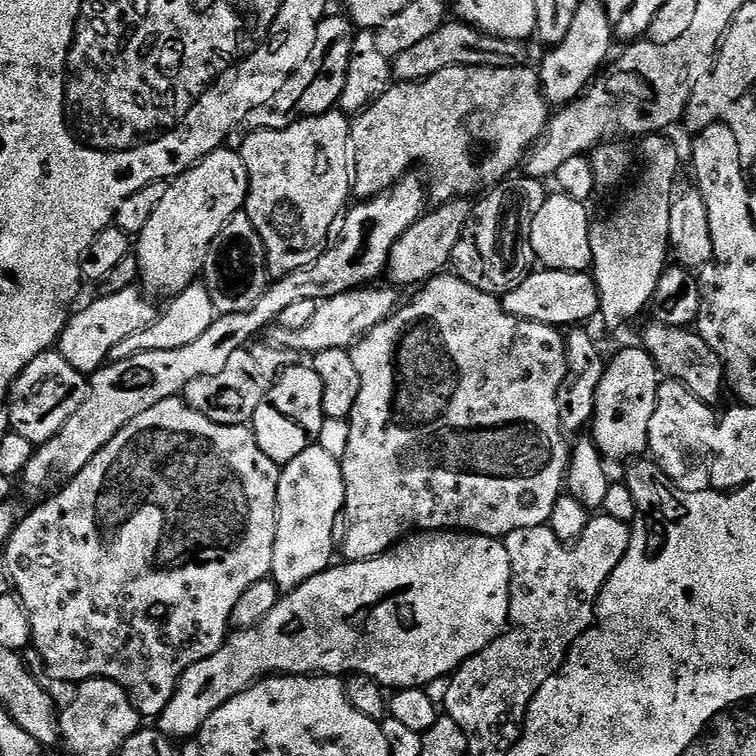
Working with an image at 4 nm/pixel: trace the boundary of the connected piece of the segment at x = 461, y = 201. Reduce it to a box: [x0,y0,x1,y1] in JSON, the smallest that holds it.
[386,198,474,290]

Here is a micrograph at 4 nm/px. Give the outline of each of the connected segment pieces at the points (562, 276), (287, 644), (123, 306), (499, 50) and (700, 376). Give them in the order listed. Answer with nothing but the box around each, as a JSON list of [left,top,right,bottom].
[[502,268,600,326],[158,530,512,741],[58,286,158,374],[391,22,529,84],[642,322,726,406]]

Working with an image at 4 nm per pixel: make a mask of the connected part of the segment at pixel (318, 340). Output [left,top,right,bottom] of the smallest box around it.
[271,286,398,354]

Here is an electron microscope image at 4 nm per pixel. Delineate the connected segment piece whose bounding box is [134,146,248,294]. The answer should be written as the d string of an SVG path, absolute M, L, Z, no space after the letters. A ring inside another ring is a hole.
M227 146L214 150L205 160L200 160L187 172L171 181L163 195L162 202L149 216L146 226L138 235L134 244L134 255L140 264L140 280L149 293L168 292L175 294L186 290L186 286L197 283L203 273L207 254L215 236L223 227L245 207L248 196L248 171L246 162L240 157L239 151Z

